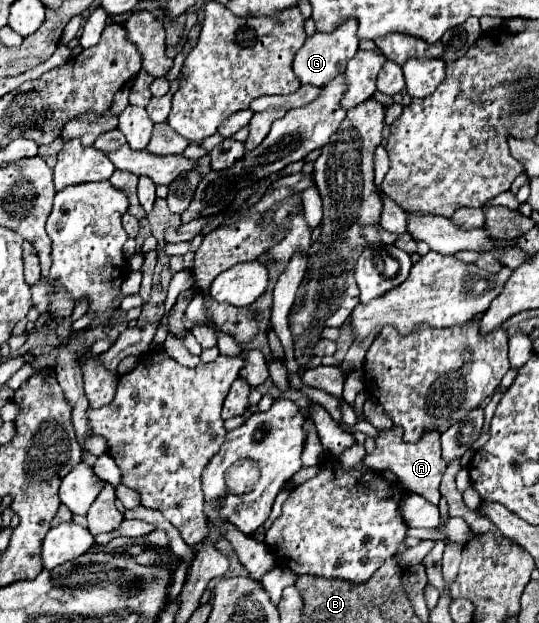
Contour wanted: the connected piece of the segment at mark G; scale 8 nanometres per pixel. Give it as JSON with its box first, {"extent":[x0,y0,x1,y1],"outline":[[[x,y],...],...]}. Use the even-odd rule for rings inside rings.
{"extent":[294,18,358,84],"outline":[[[348,18],[338,26],[338,30],[332,30],[332,34],[320,34],[316,32],[314,36],[306,38],[304,46],[296,52],[294,56],[294,72],[300,78],[302,84],[328,84],[332,78],[342,74],[346,70],[346,64],[354,54],[358,52],[358,22],[354,18]]]}

